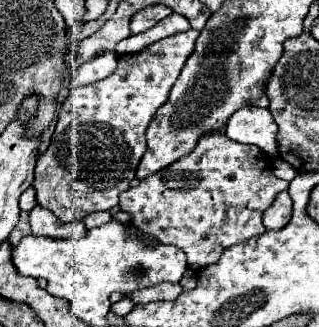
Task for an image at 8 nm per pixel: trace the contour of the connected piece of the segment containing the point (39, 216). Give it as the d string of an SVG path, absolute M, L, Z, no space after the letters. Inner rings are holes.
M36 206L30 212L30 224L32 224L32 234L46 236L46 238L70 240L74 236L86 236L86 232L88 232L88 228L82 222L62 224L50 210L46 210L42 206Z

